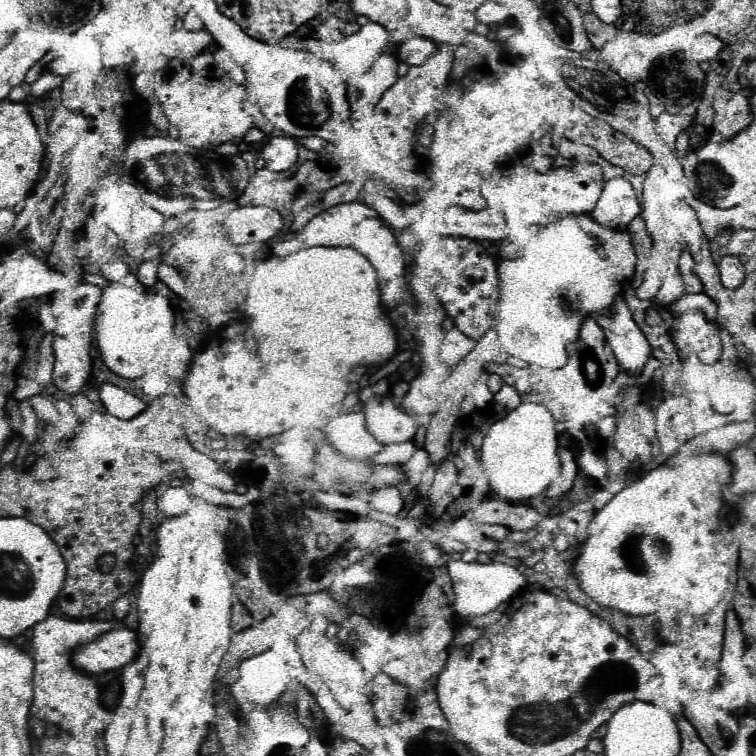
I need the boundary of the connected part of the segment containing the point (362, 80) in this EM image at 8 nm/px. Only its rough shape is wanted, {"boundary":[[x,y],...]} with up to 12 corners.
{"boundary":[[383,53],[347,83],[351,115],[375,113],[397,83],[397,61]]}

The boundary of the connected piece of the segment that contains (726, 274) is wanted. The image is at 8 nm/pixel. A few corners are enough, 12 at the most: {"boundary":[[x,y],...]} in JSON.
{"boundary":[[723,257],[718,264],[721,283],[735,289],[745,279],[745,267],[737,257]]}

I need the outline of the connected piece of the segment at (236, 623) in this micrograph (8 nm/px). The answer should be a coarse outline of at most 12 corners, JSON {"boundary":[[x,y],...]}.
{"boundary":[[241,603],[233,605],[233,631],[253,623],[251,613]]}

